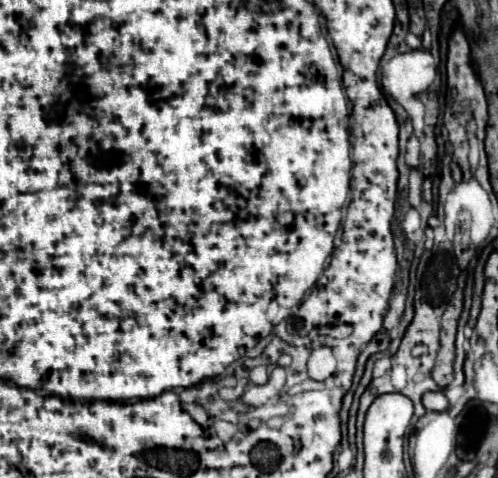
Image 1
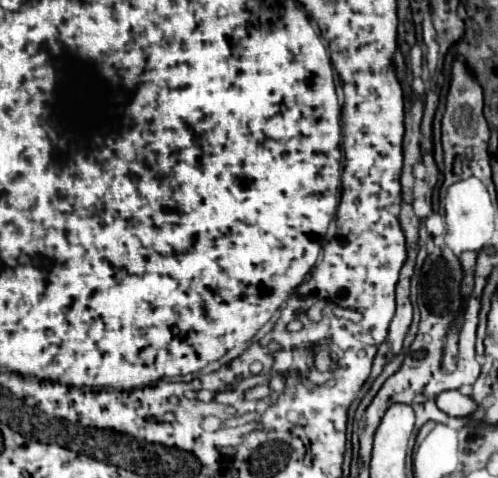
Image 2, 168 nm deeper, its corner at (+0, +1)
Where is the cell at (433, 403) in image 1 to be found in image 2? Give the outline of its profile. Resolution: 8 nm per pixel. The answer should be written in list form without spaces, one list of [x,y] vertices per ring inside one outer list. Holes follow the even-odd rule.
[[[444,391],[436,397],[438,409],[442,409],[450,417],[470,417],[478,405],[470,395],[464,395],[460,391]]]

